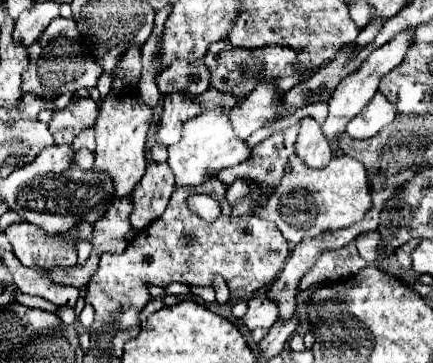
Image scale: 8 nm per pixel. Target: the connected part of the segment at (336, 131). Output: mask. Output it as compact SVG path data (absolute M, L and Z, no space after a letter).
M410 29L404 31L404 33L400 33L400 35L396 35L392 41L388 41L388 43L382 45L380 49L372 51L370 57L368 57L354 73L346 75L346 77L336 85L332 97L328 99L328 117L326 117L326 121L322 123L322 133L324 133L326 137L336 137L336 135L340 135L340 133L346 129L346 125L372 101L372 97L374 97L376 91L378 91L380 79L382 79L390 69L394 69L396 65L402 63L404 55L406 55L406 51L408 51L408 47L410 47L410 43L412 43L412 39L414 39L414 31L410 31Z

